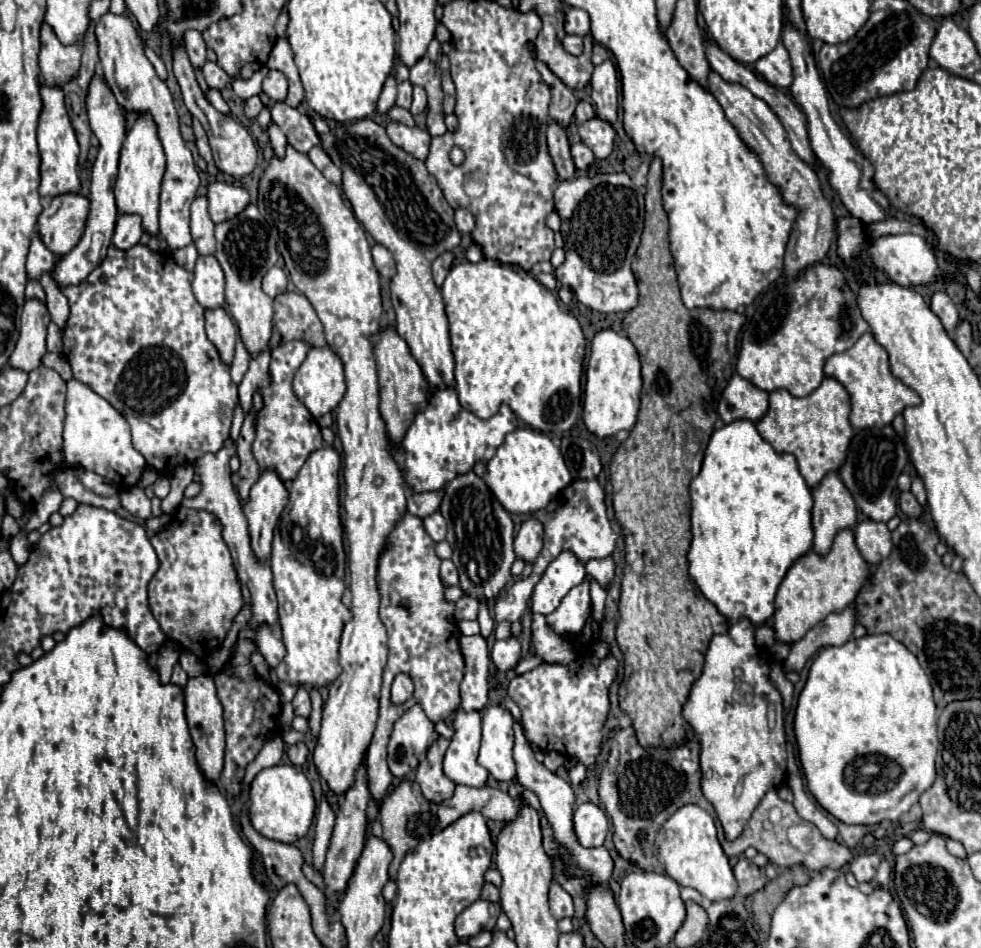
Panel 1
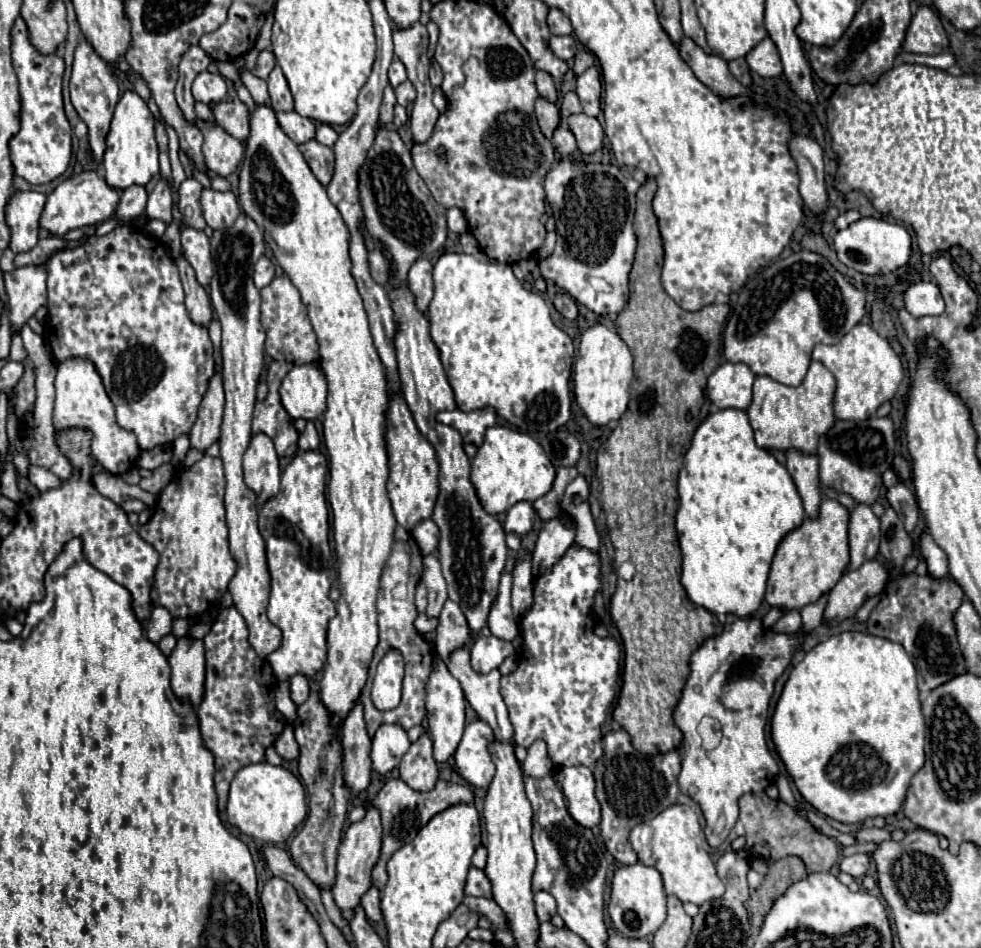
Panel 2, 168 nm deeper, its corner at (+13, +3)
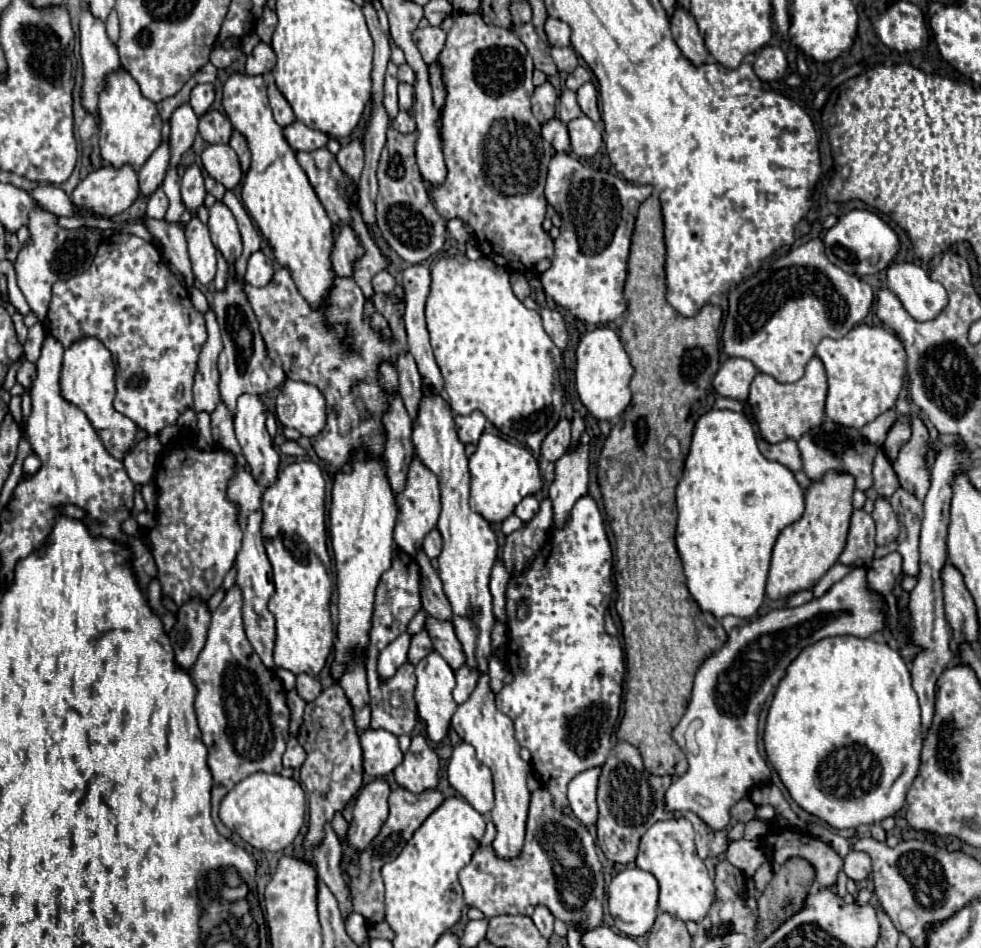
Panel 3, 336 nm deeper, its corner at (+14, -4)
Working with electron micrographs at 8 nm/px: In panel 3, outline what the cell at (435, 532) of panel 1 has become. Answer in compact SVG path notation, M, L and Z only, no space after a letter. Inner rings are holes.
M430 530L422 542L422 548L424 552L428 554L428 558L438 558L440 550L442 550L442 536L438 534L438 530Z

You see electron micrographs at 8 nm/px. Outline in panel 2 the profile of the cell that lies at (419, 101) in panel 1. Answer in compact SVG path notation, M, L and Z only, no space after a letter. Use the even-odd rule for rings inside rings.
M411 81L401 83L401 85L395 89L395 95L397 95L397 103L403 105L403 107L407 107L409 103L413 103L413 101L415 101L415 87L413 87L413 83L411 83Z

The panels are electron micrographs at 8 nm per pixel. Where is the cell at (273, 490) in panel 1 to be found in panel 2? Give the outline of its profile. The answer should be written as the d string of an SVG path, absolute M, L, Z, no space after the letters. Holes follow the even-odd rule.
M259 433L251 437L251 445L243 459L243 475L247 487L255 491L255 505L261 507L267 499L279 493L279 457L267 435Z

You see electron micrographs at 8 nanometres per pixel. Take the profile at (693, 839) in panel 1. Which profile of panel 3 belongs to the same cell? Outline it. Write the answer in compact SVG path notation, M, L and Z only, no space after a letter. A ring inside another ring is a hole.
M672 818L664 822L656 822L640 840L640 852L636 858L636 866L654 874L660 884L660 900L658 908L676 916L684 922L702 922L714 902L714 882L708 876L708 870L694 846L694 830L686 818Z

